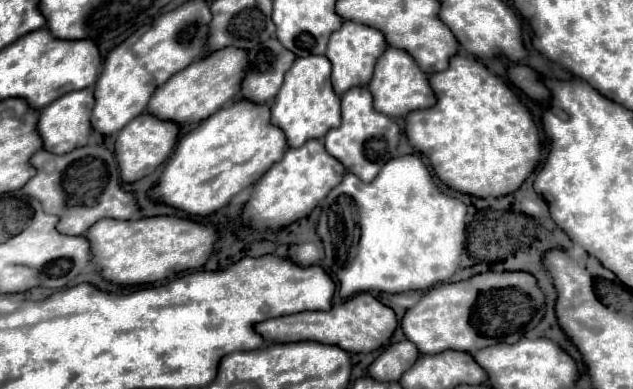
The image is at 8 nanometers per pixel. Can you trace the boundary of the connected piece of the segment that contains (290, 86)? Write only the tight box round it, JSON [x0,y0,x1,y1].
[271,55,341,147]

